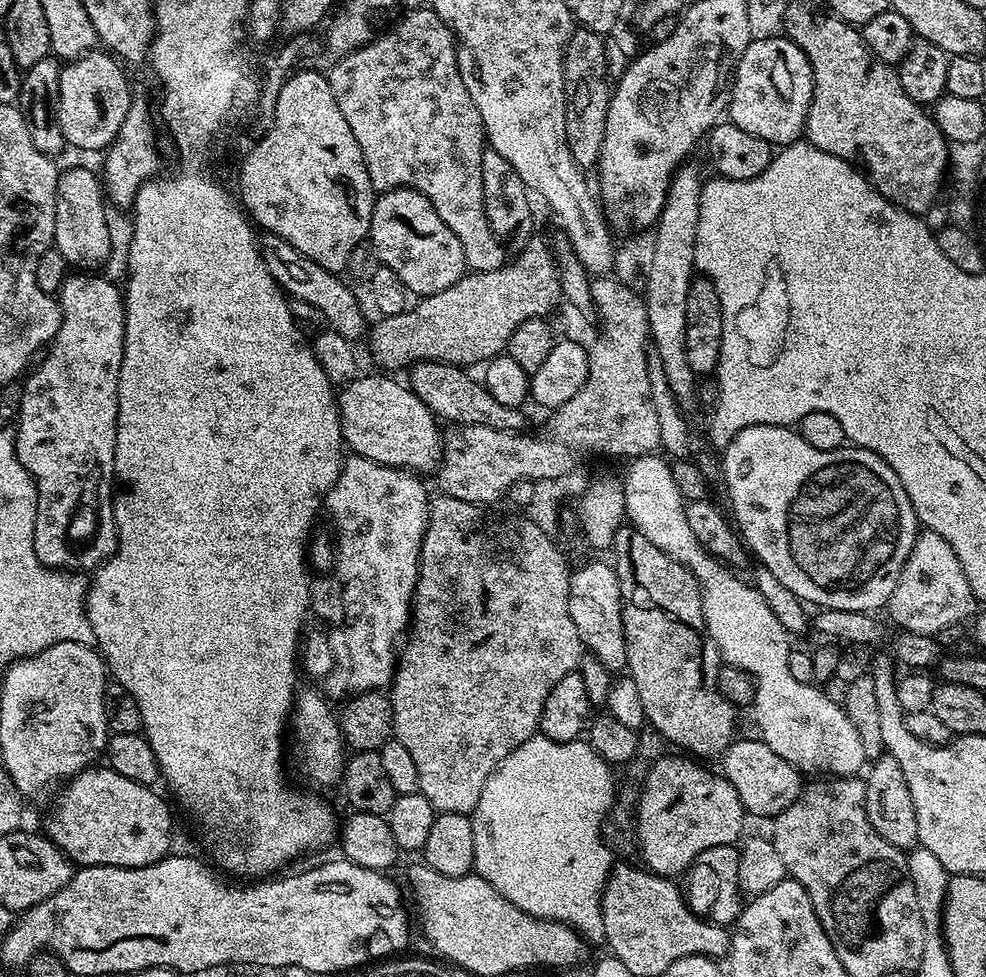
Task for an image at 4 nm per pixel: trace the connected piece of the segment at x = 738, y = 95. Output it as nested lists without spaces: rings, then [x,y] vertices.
[[[783,34],[753,38],[736,63],[736,71],[730,81],[730,95],[726,100],[726,116],[738,130],[754,134],[773,146],[797,143],[804,136],[804,123],[812,101],[812,67],[806,54],[795,42]]]

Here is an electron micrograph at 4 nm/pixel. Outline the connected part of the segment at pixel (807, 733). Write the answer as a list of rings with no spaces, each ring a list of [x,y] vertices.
[[[648,453],[644,456],[635,457],[629,464],[631,464],[628,468],[628,472],[626,476],[622,478],[622,483],[624,486],[624,511],[625,517],[627,521],[631,524],[631,527],[636,529],[637,533],[645,537],[648,542],[651,542],[658,549],[662,550],[663,553],[669,554],[670,557],[674,558],[680,565],[684,567],[688,567],[692,576],[698,581],[700,586],[700,593],[702,594],[702,604],[703,604],[703,618],[704,618],[704,626],[707,637],[711,640],[711,643],[715,646],[721,661],[728,665],[729,667],[738,668],[747,672],[753,678],[753,684],[755,686],[755,698],[752,703],[752,710],[754,710],[754,718],[756,720],[756,724],[758,726],[759,737],[764,742],[764,744],[770,746],[773,750],[774,754],[778,754],[780,758],[786,759],[786,761],[790,762],[794,765],[798,770],[808,772],[816,772],[812,774],[827,774],[830,776],[853,776],[859,775],[865,764],[867,763],[868,757],[865,754],[865,751],[862,747],[862,740],[858,736],[858,732],[854,728],[854,724],[850,722],[849,716],[844,712],[844,709],[841,705],[836,704],[830,701],[830,698],[826,697],[826,694],[823,692],[821,687],[817,685],[806,684],[802,682],[798,682],[796,678],[791,675],[790,666],[789,666],[789,654],[792,651],[792,642],[791,637],[787,634],[785,628],[783,628],[782,624],[780,624],[778,618],[776,618],[776,614],[772,610],[770,610],[770,606],[766,604],[766,600],[762,597],[761,594],[757,591],[754,585],[751,583],[744,583],[740,579],[736,578],[736,575],[729,567],[726,567],[721,561],[716,559],[715,556],[709,555],[706,552],[705,548],[702,546],[700,542],[698,542],[698,538],[694,535],[694,530],[690,527],[690,522],[687,521],[686,517],[686,508],[687,501],[684,500],[683,496],[680,494],[680,490],[676,484],[676,480],[674,480],[671,463],[668,460],[664,460],[659,457],[660,455],[655,453]]]

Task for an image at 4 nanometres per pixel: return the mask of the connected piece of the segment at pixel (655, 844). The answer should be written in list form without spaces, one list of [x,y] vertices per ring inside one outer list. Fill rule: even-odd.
[[[665,754],[654,762],[636,814],[639,855],[644,858],[643,867],[657,876],[669,878],[676,878],[679,872],[680,875],[687,873],[702,850],[739,841],[746,821],[738,790],[730,786],[725,776],[719,771],[707,772],[700,765],[703,763],[687,755],[676,755],[680,756]]]

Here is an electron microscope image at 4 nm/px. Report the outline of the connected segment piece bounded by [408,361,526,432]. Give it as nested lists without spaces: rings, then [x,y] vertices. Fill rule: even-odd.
[[[420,361],[416,365],[413,365],[410,369],[410,378],[408,378],[409,388],[415,394],[418,399],[423,402],[432,414],[437,419],[446,419],[450,421],[451,425],[459,426],[461,424],[466,425],[478,425],[478,426],[490,426],[490,430],[506,430],[507,432],[522,432],[525,431],[526,424],[524,424],[523,411],[520,408],[511,408],[510,406],[502,406],[502,402],[496,401],[490,390],[484,388],[483,383],[476,377],[472,378],[463,367],[453,364],[444,363],[430,363],[428,361]]]

